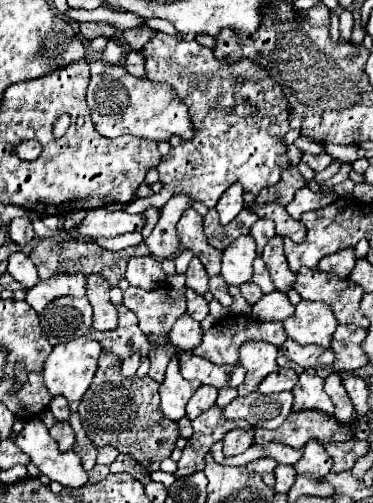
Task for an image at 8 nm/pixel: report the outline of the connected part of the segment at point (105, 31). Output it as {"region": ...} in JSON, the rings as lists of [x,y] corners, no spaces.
{"region":[[[81,23],[79,31],[89,41],[95,39],[95,37],[99,37],[99,35],[107,35],[107,37],[115,37],[117,35],[115,27],[109,25],[109,23]]]}

